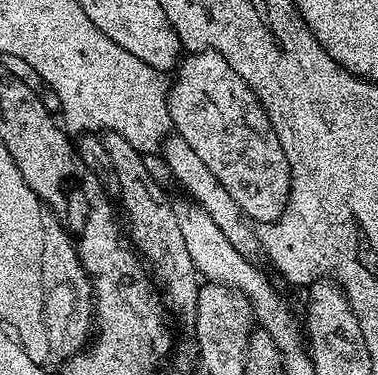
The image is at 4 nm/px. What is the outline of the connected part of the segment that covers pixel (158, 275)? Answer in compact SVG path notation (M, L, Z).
M105 132L101 139L110 157L112 169L116 172L116 181L120 184L118 198L120 206L122 202L123 208L126 209L124 222L128 227L128 237L134 249L138 251L139 258L148 267L173 321L175 318L186 332L193 331L200 275L188 256L187 246L184 245L176 213L173 212L171 195L162 191L163 185L148 173L143 154L132 148L132 144L124 140L124 136L116 132Z

